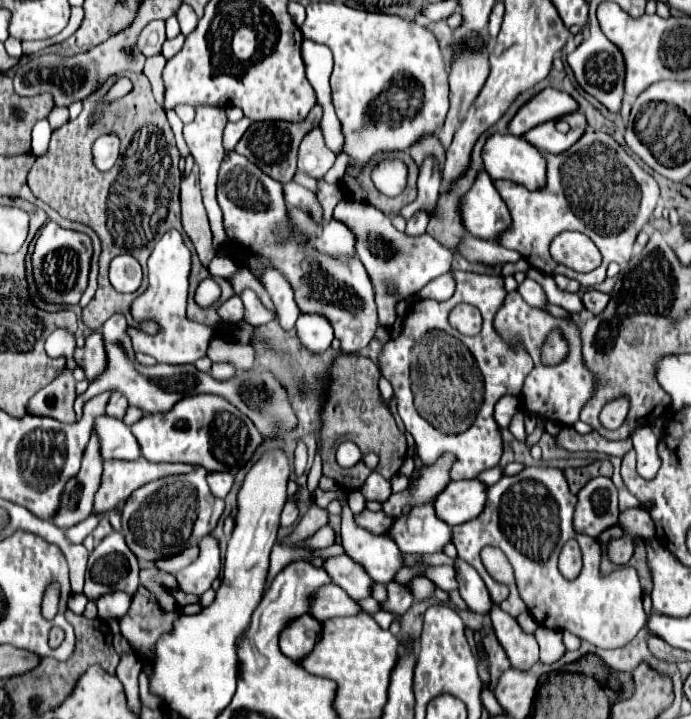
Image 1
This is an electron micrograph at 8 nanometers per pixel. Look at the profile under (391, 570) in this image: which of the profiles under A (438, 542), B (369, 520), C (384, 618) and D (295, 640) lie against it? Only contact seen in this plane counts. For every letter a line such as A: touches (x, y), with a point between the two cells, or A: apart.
A: touches (396, 543)
B: touches (367, 529)
C: apart
D: apart

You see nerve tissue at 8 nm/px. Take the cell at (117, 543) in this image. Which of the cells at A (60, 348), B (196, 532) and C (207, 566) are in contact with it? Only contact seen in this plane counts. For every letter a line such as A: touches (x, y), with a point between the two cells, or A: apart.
A: apart
B: touches (130, 549)
C: apart

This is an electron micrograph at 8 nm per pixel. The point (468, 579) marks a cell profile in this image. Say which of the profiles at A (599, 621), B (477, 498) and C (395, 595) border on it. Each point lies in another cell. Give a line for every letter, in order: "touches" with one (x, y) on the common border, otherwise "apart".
A: touches (480, 576)
B: apart
C: apart

